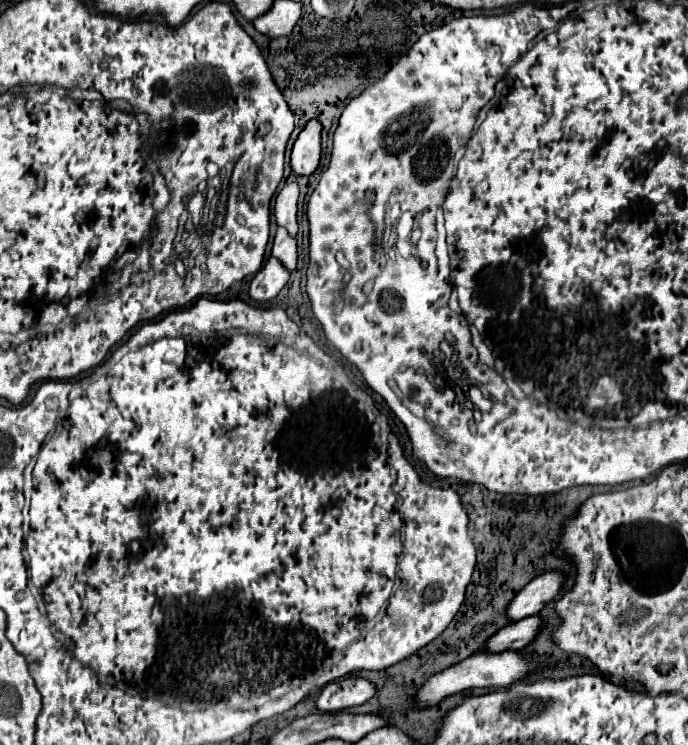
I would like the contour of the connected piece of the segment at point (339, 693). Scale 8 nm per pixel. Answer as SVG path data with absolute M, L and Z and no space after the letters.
M348 677L328 683L316 699L316 709L322 713L338 713L342 709L362 705L374 695L374 685L360 677Z

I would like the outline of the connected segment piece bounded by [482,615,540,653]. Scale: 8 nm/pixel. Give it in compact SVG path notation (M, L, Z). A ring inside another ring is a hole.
M536 615L520 619L520 621L512 621L506 627L502 627L500 631L496 631L484 645L484 653L504 653L504 651L518 651L522 647L526 647L536 631L540 627L540 619Z

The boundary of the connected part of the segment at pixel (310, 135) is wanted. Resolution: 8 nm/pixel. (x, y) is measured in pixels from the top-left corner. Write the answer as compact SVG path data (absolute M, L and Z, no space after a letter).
M312 119L298 135L292 153L290 153L290 167L298 177L308 177L316 171L320 161L320 131L322 125Z

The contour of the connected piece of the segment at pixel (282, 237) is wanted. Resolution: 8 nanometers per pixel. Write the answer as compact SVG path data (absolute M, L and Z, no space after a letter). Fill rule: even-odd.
M278 227L274 245L272 245L272 257L276 257L290 273L296 269L296 239L288 235L286 229Z

